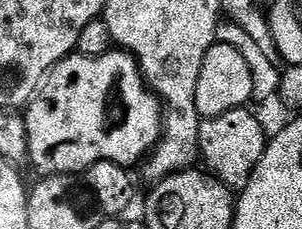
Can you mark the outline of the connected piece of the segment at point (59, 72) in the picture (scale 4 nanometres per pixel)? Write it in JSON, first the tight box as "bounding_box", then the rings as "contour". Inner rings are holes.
{"bounding_box":[24,49,163,177],"contour":[[[114,49],[107,52],[103,57],[87,57],[86,55],[71,54],[66,59],[60,59],[57,66],[49,72],[42,88],[37,92],[32,103],[29,104],[24,112],[25,124],[27,125],[27,137],[29,138],[29,163],[35,170],[41,171],[42,176],[63,175],[73,177],[73,174],[84,173],[89,170],[91,165],[99,161],[115,161],[119,165],[132,168],[133,163],[140,164],[148,156],[149,152],[157,146],[161,139],[163,130],[163,104],[152,91],[149,90],[149,84],[145,81],[145,76],[141,73],[141,65],[137,62],[134,55],[127,51]]]}

